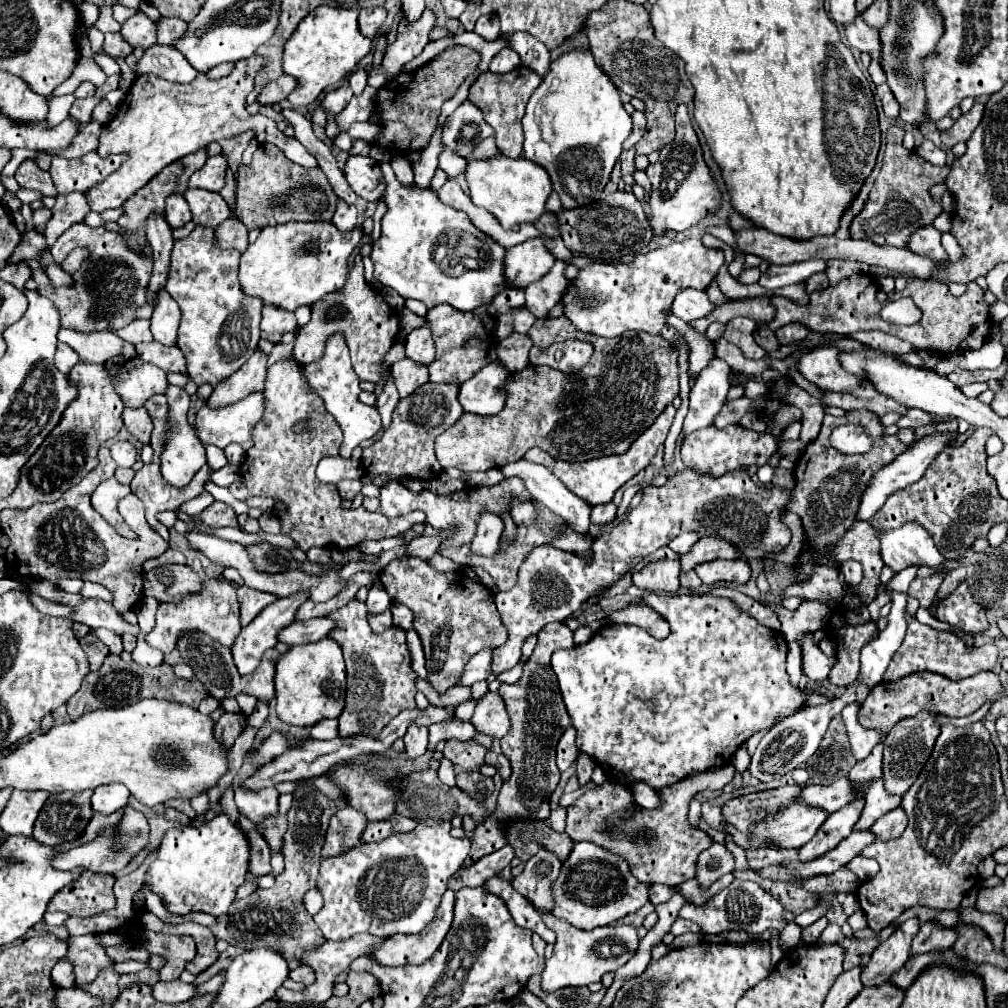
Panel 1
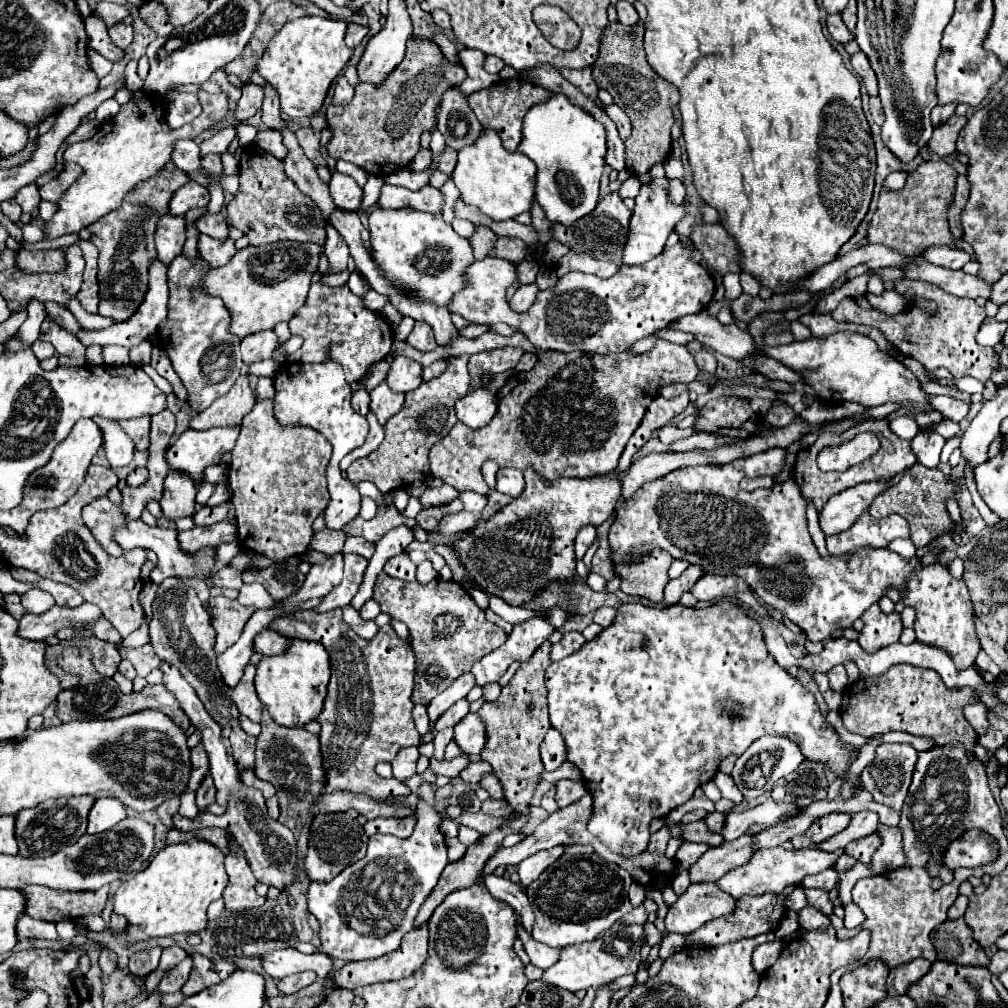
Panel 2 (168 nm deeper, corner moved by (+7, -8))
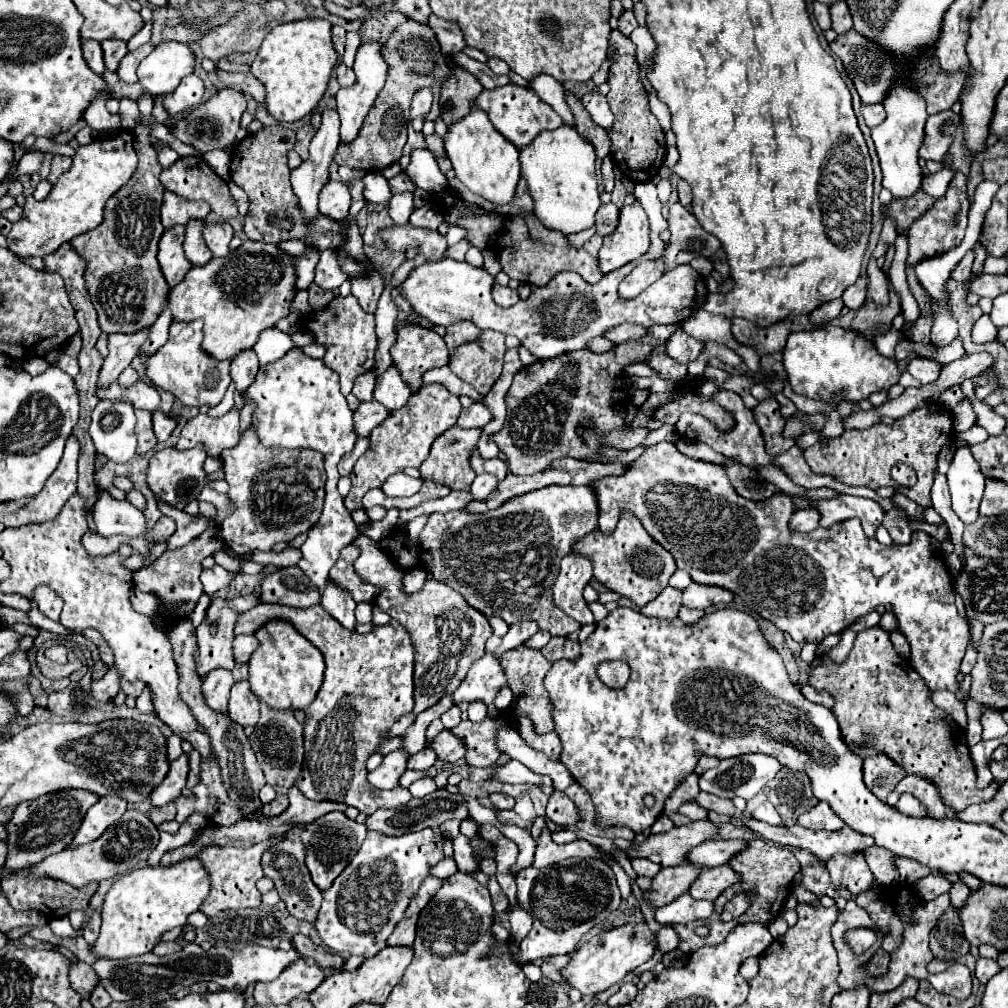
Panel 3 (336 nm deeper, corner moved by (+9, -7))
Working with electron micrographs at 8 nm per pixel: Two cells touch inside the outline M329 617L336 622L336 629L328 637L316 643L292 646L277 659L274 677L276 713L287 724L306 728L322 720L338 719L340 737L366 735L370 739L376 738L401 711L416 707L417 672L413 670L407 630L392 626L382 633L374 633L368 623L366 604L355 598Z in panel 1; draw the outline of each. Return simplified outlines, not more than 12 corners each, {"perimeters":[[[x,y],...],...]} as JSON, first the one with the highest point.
{"perimeters":[[[355,598],[329,617],[342,648],[339,736],[376,738],[416,707],[407,630],[374,633]],[[329,636],[277,659],[276,713],[311,728],[346,703],[342,648]]]}

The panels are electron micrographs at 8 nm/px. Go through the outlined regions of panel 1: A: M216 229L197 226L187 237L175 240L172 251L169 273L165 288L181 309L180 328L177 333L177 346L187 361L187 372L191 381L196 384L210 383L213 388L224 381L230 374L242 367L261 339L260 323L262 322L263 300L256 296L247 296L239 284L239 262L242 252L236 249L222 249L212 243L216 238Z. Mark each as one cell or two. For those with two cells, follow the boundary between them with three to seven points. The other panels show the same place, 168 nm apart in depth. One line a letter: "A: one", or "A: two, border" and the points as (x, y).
A: one

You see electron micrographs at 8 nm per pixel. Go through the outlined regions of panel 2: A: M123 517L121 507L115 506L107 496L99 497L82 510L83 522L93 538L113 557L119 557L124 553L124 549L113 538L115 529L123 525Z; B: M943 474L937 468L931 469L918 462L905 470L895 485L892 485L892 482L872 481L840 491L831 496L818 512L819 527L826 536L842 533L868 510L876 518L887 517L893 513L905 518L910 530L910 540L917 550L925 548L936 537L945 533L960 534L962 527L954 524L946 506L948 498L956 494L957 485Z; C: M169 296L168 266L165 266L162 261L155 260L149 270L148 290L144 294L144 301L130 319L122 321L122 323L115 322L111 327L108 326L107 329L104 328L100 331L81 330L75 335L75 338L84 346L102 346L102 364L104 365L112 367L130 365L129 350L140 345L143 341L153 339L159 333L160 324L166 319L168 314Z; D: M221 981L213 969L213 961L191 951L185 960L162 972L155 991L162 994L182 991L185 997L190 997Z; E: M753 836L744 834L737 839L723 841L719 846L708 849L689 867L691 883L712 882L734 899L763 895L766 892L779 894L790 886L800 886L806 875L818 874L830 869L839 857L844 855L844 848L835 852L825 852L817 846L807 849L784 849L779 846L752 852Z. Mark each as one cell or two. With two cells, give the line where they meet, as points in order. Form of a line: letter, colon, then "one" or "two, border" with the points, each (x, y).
A: one
B: two, border (891, 486), (881, 492), (870, 503), (868, 510)
C: two, border (102, 346), (119, 345), (128, 350)
D: two, border (190, 953), (193, 967), (181, 988), (182, 990)
E: two, border (754, 852), (745, 863), (728, 870), (715, 883)

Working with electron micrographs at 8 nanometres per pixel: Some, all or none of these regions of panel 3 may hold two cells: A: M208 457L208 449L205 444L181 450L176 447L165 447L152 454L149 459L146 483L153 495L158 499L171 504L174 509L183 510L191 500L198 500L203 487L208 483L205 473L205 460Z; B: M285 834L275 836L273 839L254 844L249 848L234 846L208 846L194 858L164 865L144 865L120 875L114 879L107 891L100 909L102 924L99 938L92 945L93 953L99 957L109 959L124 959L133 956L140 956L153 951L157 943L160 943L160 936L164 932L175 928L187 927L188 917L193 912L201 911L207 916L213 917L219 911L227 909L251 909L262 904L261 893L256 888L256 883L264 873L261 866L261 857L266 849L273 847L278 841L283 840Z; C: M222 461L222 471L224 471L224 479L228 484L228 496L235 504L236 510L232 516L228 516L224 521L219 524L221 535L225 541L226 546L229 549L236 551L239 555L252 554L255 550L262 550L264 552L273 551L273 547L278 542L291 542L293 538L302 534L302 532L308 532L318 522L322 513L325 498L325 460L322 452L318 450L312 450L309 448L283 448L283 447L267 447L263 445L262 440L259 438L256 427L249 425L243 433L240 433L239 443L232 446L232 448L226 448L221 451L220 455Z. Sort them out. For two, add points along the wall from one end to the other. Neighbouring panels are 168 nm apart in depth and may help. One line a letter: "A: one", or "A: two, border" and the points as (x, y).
A: one
B: two, border (198, 857), (208, 871), (211, 880), (211, 891), (198, 907), (199, 910)
C: one

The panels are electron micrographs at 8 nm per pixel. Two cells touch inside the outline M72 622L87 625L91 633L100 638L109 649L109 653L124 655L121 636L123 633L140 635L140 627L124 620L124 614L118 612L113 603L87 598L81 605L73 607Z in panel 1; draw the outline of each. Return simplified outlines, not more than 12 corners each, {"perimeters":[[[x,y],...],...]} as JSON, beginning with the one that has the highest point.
{"perimeters":[[[87,598],[73,607],[72,622],[90,630],[140,635],[113,603]],[[93,629],[109,653],[124,655],[120,635],[105,629]]]}

